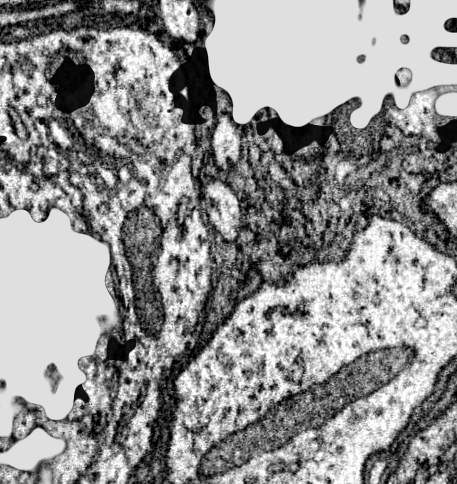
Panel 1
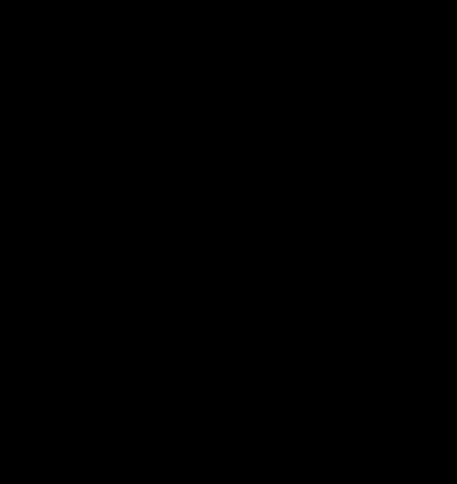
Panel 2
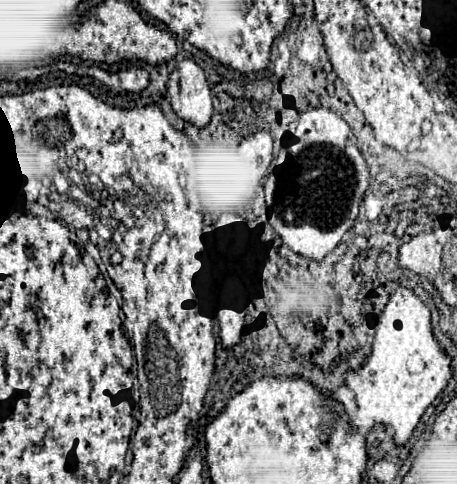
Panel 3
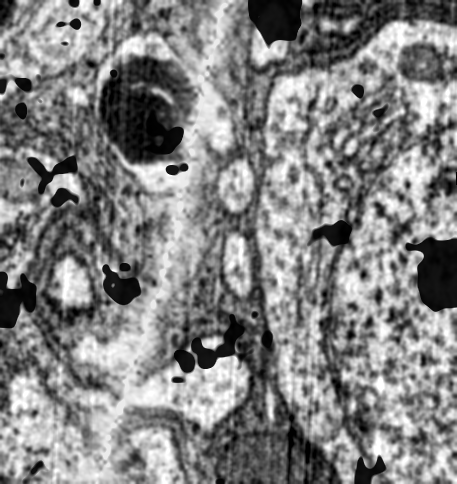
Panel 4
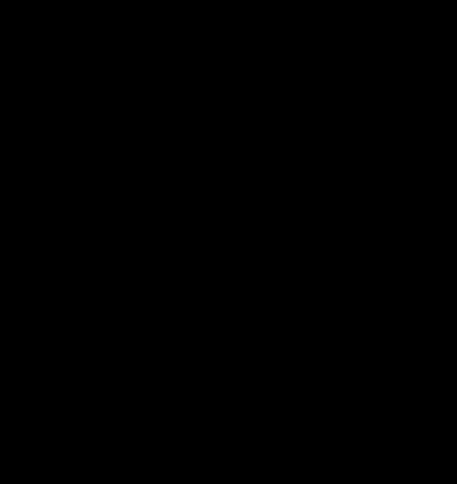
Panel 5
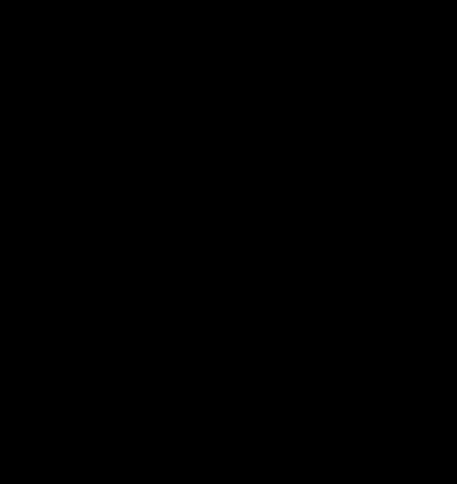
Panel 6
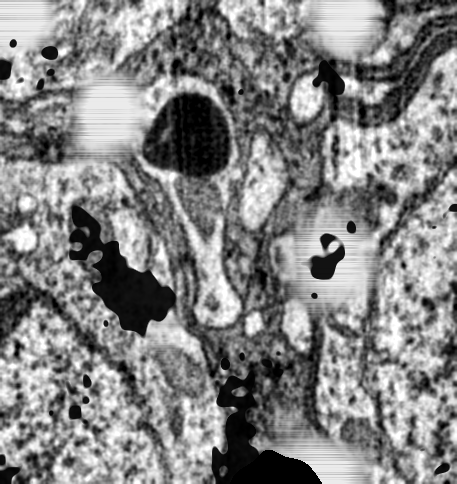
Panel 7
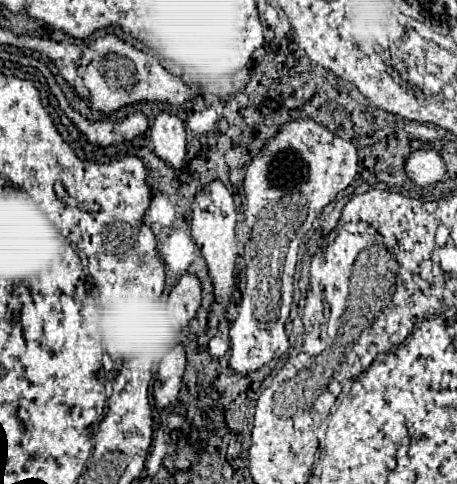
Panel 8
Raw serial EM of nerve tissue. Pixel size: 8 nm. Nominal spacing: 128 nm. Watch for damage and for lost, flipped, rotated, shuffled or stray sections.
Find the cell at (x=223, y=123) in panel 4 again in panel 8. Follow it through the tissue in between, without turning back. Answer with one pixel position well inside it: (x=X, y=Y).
(x=215, y=216)

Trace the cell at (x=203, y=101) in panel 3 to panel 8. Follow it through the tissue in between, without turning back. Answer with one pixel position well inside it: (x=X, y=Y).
(x=168, y=132)

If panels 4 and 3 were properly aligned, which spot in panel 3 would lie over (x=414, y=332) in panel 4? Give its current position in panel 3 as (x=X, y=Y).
(x=54, y=405)

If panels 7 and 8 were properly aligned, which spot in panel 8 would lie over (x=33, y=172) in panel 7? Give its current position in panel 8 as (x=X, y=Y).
(x=442, y=201)

